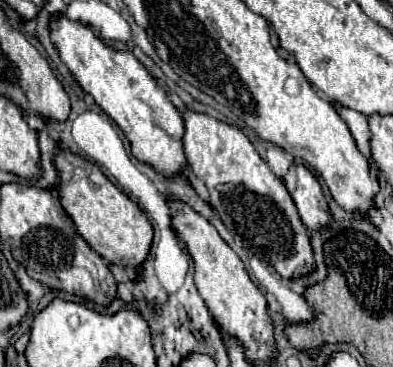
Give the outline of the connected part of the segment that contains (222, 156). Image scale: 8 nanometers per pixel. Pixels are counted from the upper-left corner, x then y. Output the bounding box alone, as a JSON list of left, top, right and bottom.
[182,110,314,278]

